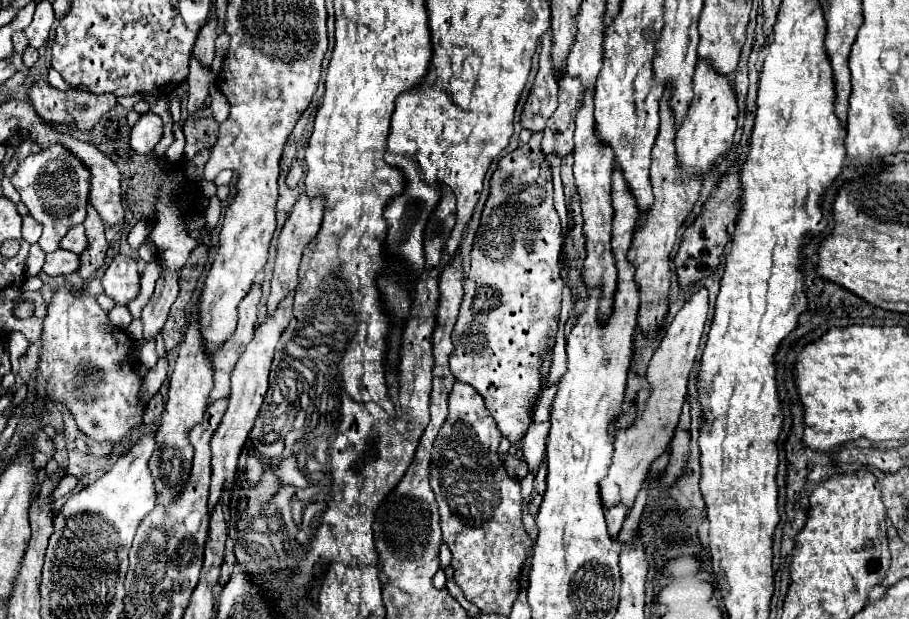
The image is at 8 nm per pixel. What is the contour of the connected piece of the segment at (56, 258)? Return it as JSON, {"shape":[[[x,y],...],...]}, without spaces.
{"shape":[[[63,249],[49,253],[43,265],[45,275],[67,275],[67,273],[75,273],[77,269],[79,269],[79,255]]]}

